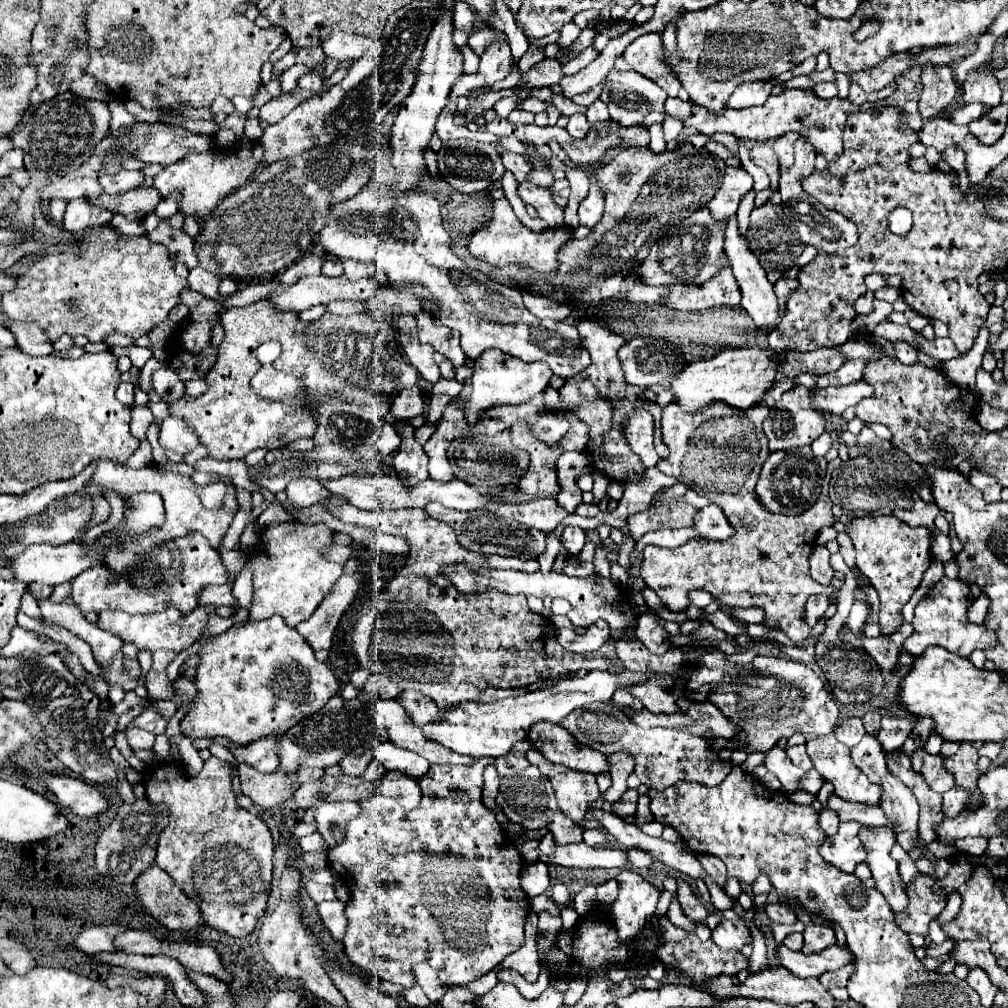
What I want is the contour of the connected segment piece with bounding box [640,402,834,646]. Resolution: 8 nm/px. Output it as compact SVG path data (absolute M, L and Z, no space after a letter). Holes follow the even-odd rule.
M670 402L664 408L662 438L670 448L670 456L658 462L658 468L688 488L708 488L704 496L724 510L736 534L726 542L690 540L678 548L646 546L640 578L674 612L685 611L692 605L689 598L692 590L706 590L724 604L760 606L772 612L766 614L768 626L784 630L788 638L806 646L810 628L802 622L804 604L808 594L820 594L824 590L824 586L810 578L808 556L814 550L820 528L834 524L832 500L822 496L798 516L772 514L758 502L754 486L762 464L770 456L768 440L762 432L766 416L766 402L746 412L728 408L724 402L712 402L696 414L686 414L678 402ZM712 442L728 442L728 446L714 446ZM744 594L748 594L748 600L740 604L740 596Z

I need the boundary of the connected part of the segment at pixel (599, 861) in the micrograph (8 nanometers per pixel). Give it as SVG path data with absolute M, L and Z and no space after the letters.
M584 842L580 844L570 844L570 846L556 846L556 856L550 858L546 854L540 854L540 860L544 862L554 862L558 866L568 866L568 868L626 868L630 866L628 854L622 848L610 848L610 846L586 846Z

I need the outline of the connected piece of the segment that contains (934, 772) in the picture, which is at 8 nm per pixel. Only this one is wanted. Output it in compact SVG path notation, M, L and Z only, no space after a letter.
M918 748L910 758L912 758L912 768L922 774L922 778L930 784L932 790L944 794L954 786L954 774L944 768L946 756L928 754L924 748Z

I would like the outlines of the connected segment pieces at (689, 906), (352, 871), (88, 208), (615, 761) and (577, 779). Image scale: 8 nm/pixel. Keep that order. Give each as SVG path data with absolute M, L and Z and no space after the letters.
M678 880L678 902L682 906L684 916L692 924L696 924L696 922L700 922L700 920L704 920L708 916L708 910L702 906L702 902L698 902L694 890L686 882L682 882L682 880Z
M478 758L478 760L474 760L472 766L466 766L464 770L458 770L458 766L432 766L430 772L422 780L414 780L414 778L410 778L408 774L404 774L400 770L386 770L386 774L380 782L376 783L376 794L360 801L360 814L354 820L348 822L344 840L328 854L330 868L342 880L346 880L346 886L352 892L352 898L346 906L346 916L348 916L350 924L348 924L348 930L346 930L346 936L344 936L344 950L346 950L348 958L358 968L364 968L364 970L372 972L380 980L400 984L402 988L412 988L414 982L416 982L414 974L412 974L414 966L420 964L420 962L428 962L438 972L442 984L446 984L446 986L464 986L464 984L468 984L472 980L478 980L480 976L488 974L510 952L516 952L518 948L522 948L522 944L524 944L524 922L526 922L526 916L530 912L528 896L520 886L520 872L522 872L524 862L522 862L522 856L520 856L518 848L514 844L506 844L508 842L506 834L500 828L500 824L496 822L494 812L488 810L482 804L482 786L484 786L482 774L484 774L484 768L492 762L494 760L490 760L490 758Z
M80 198L80 200L72 200L68 204L66 214L64 214L64 228L70 230L70 232L80 232L88 226L106 224L106 222L112 220L112 216L114 214L110 210L88 204L84 198Z
M620 752L620 754L608 756L608 764L610 764L610 774L612 774L612 786L604 792L604 800L612 804L620 800L620 796L628 790L626 778L634 770L634 758L628 756L626 752Z
M534 750L528 754L528 760L552 782L559 809L575 822L584 819L590 804L600 796L596 776L566 768L562 764L552 764Z

